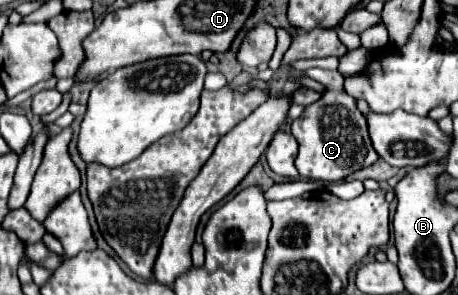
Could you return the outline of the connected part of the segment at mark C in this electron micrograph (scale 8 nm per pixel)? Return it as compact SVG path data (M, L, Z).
M321 68L307 70L307 76L323 82L329 88L327 92L323 92L323 98L319 102L307 106L303 116L293 120L291 124L291 132L299 142L299 156L295 160L299 176L305 180L337 182L357 170L375 164L379 156L371 146L365 116L357 110L355 100L343 90L343 76L337 70L329 72Z

